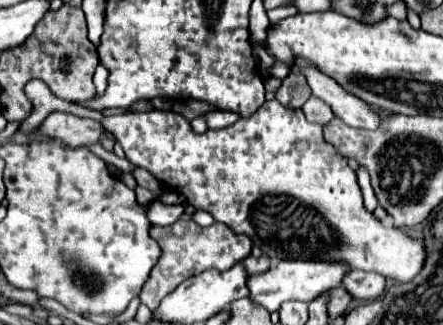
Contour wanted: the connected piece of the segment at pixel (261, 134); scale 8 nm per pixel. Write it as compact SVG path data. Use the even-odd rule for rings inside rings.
M34 79L26 85L26 95L32 101L32 115L22 121L20 131L30 135L38 123L44 121L52 111L66 111L78 117L102 121L104 129L110 131L122 145L126 159L150 171L168 189L180 191L186 201L202 211L208 211L216 221L228 225L234 233L246 233L254 245L260 247L270 259L316 259L316 261L344 261L352 269L376 271L398 283L406 283L420 273L424 263L422 243L410 239L402 229L384 227L372 213L362 205L362 193L356 181L356 173L350 169L348 159L338 153L322 135L322 125L308 123L300 109L288 109L276 99L266 101L254 115L238 119L234 125L224 129L208 129L206 133L194 133L188 119L174 111L144 111L124 113L106 117L100 111L86 109L76 103L66 103L50 93L46 83Z

